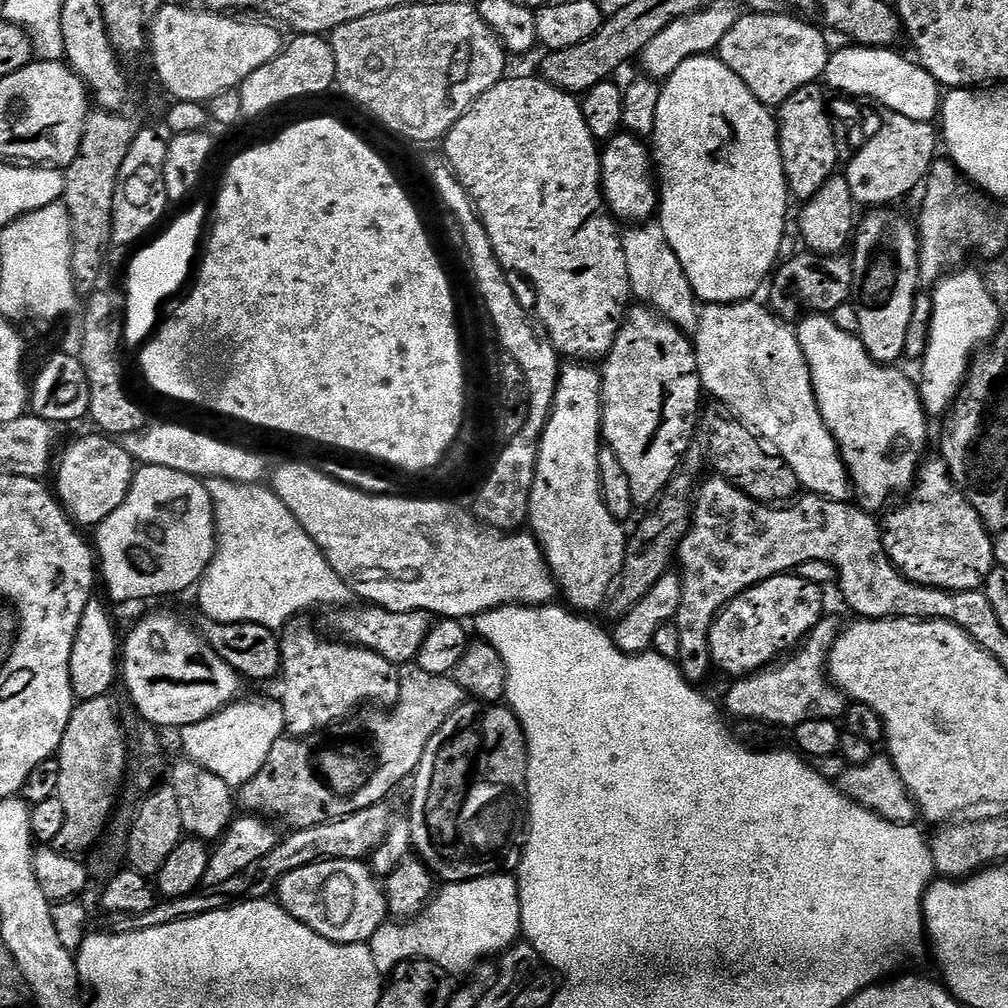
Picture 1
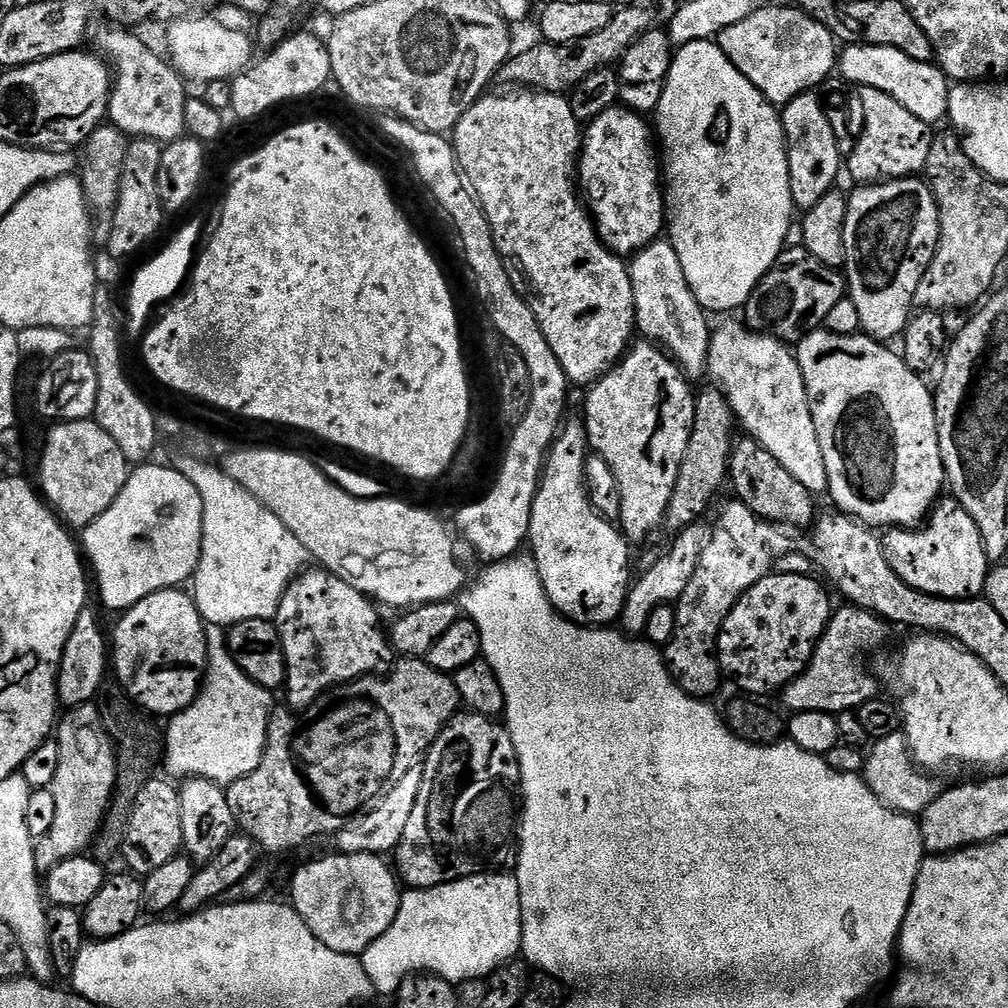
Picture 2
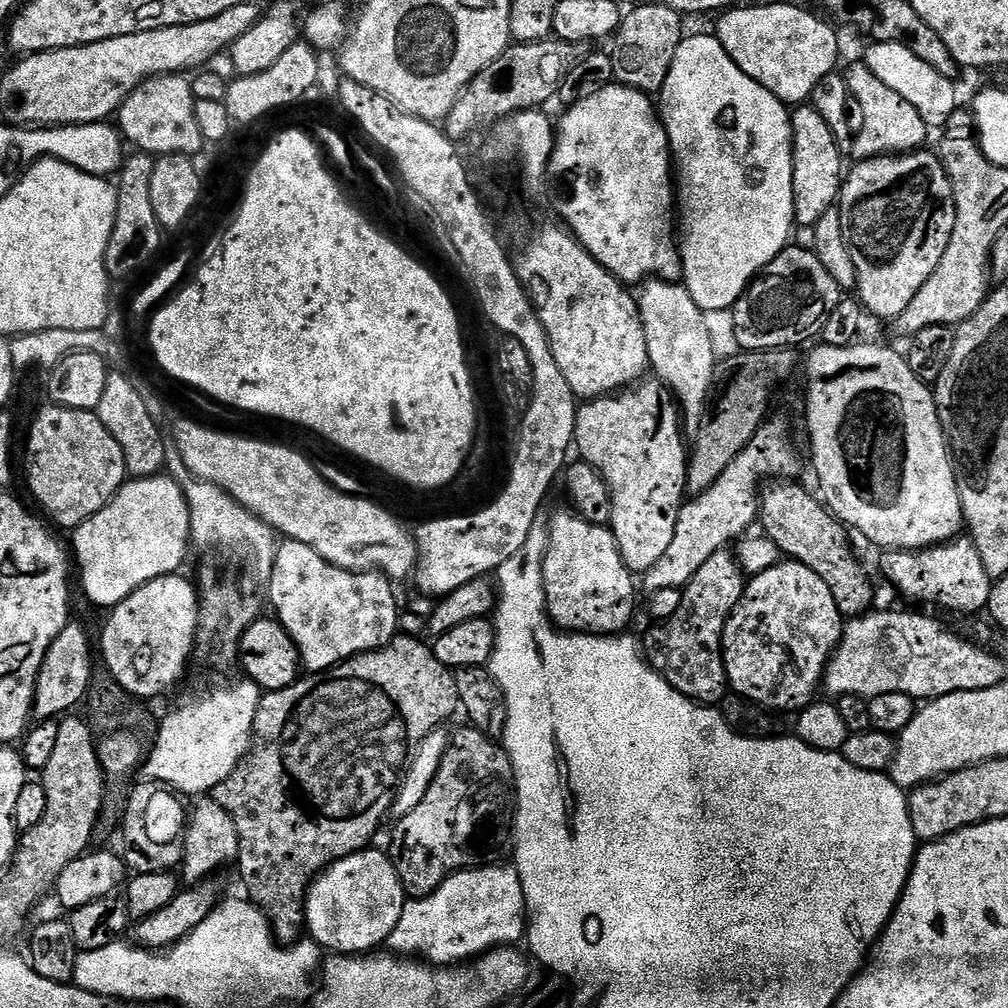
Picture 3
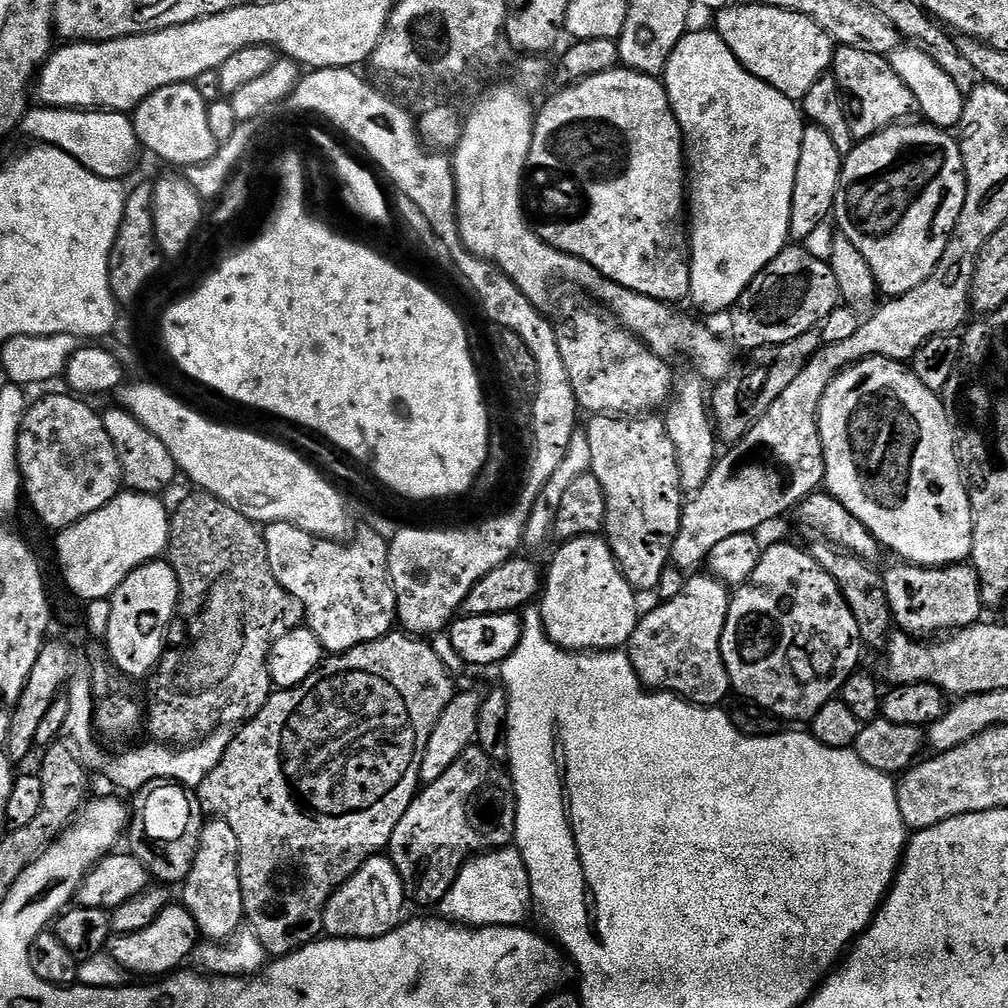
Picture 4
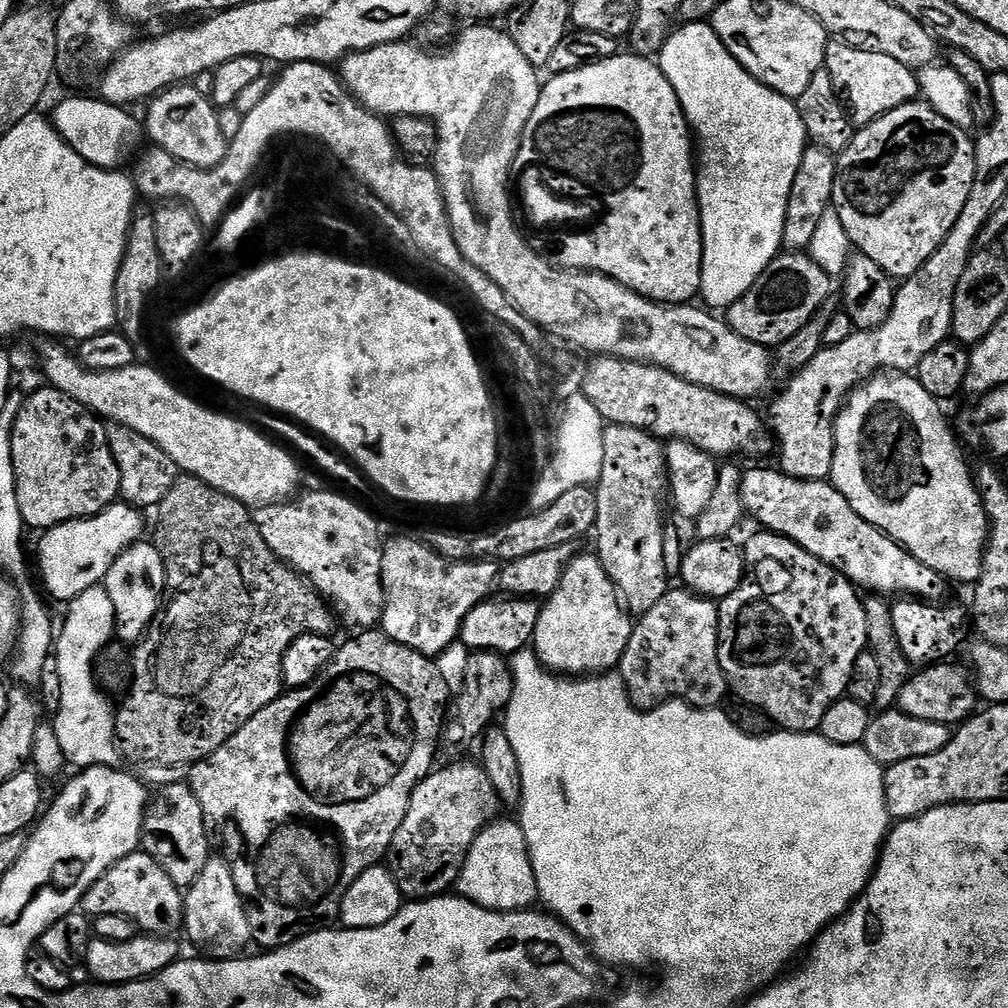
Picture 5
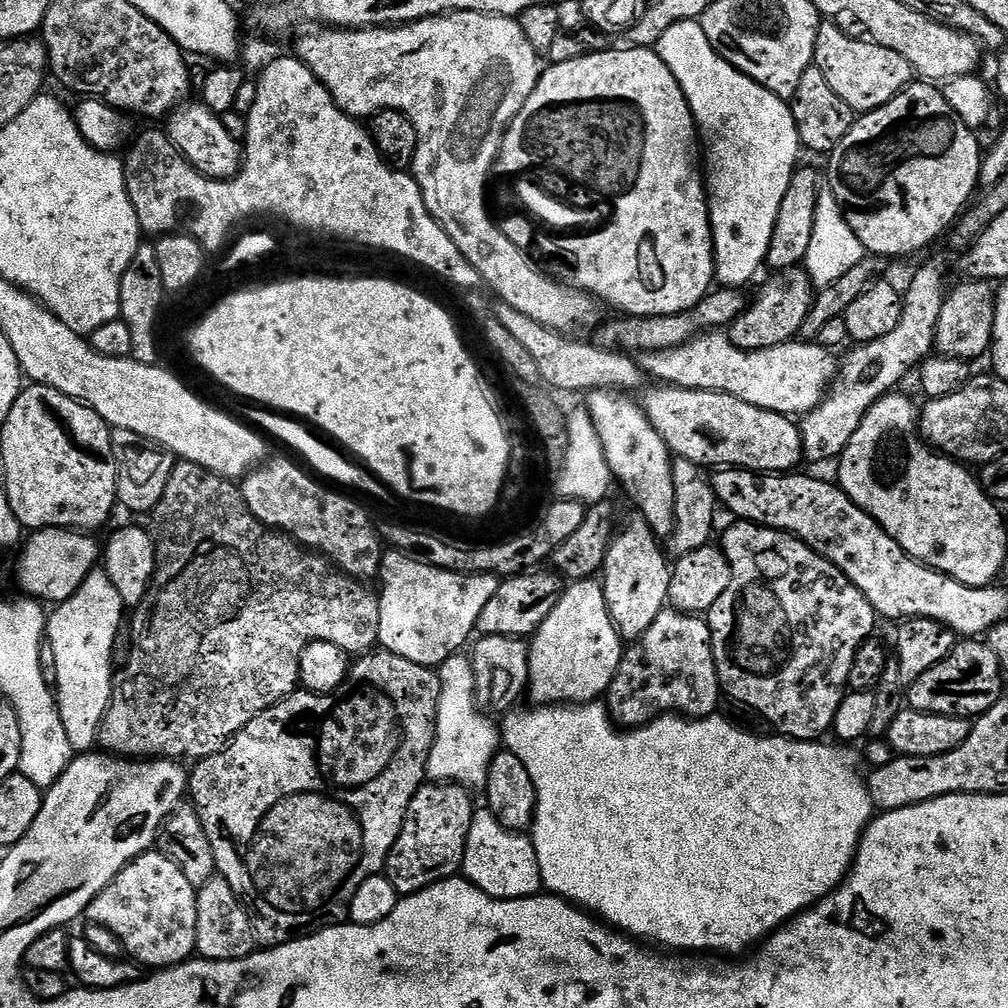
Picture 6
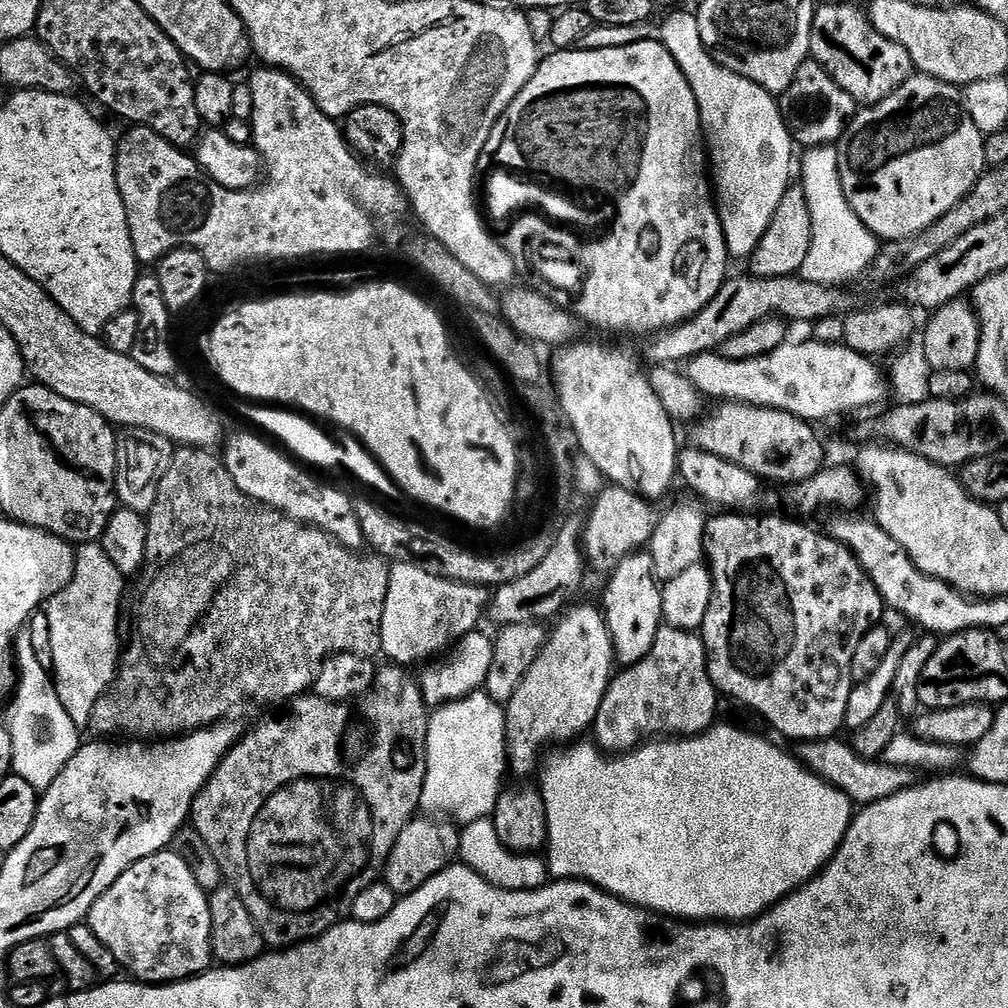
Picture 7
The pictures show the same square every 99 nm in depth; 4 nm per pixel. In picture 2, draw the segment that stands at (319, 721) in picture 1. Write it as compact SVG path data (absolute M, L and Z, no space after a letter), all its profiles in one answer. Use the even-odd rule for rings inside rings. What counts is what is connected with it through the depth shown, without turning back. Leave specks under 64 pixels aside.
M319 566L309 567L288 583L274 623L288 671L286 704L289 709L309 708L319 696L349 680L392 671L398 656L385 625L384 628L380 625L379 610L372 597L362 594L362 590L354 590L350 582L342 582L342 578Z

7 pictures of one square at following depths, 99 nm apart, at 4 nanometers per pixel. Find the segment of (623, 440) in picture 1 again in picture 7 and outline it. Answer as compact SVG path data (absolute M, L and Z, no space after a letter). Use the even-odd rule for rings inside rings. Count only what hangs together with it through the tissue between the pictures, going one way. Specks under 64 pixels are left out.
M641 550L627 556L607 577L608 589L604 592L602 611L608 623L612 655L617 665L642 662L642 658L650 654L650 646L654 646L654 638L658 638L658 630L664 624L662 584L652 573L653 570L652 557Z

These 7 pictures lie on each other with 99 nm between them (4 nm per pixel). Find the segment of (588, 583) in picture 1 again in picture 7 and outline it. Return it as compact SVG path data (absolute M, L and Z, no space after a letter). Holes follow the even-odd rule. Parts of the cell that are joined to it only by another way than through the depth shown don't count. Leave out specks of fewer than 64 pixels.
M569 607L559 617L560 625L553 632L551 629L544 649L506 706L508 764L511 771L513 768L520 775L517 777L528 778L536 763L538 768L540 748L546 747L551 740L564 746L583 737L580 735L595 725L598 706L602 706L602 698L612 683L612 639L604 613L599 607L576 607Z

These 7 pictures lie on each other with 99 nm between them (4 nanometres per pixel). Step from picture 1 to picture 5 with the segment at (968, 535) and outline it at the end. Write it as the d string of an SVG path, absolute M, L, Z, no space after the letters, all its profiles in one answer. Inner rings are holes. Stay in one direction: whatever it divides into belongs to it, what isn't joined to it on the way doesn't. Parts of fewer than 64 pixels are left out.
M900 598L892 604L894 630L898 634L902 654L906 654L909 664L931 666L947 661L963 646L968 632L970 636L969 613L964 613L960 608L943 608L944 606L940 602L925 602L915 598Z

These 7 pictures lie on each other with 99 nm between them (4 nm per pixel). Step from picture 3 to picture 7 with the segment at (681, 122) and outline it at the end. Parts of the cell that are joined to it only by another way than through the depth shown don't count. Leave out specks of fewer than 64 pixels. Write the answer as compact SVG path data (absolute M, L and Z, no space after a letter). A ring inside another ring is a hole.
M672 10L665 15L668 17L660 28L658 39L666 46L666 50L670 50L670 54L674 54L674 62L678 62L682 74L686 74L686 82L690 82L694 98L698 102L700 126L704 129L706 151L710 157L710 180L714 185L714 199L720 213L728 255L732 258L748 258L758 246L758 242L762 242L762 234L766 234L770 218L774 218L774 210L778 210L778 202L782 202L782 194L786 194L786 190L793 183L792 133L784 124L777 97L762 86L717 64L716 59L704 48L695 15L691 11L680 11Z

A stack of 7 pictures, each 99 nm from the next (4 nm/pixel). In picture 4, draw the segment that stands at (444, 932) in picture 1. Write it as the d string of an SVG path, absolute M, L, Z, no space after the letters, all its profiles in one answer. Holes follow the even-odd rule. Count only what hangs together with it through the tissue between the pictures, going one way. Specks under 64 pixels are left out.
M509 846L477 854L460 867L456 880L438 905L443 919L469 928L489 928L490 926L523 925L528 911L533 911L534 901L530 874L519 848Z

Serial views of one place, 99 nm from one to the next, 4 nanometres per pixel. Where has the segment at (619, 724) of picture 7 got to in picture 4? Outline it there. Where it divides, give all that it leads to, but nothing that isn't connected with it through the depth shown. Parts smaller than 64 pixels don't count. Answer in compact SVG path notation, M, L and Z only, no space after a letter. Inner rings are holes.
M692 574L687 577L682 586L682 594L677 594L674 598L657 603L657 608L652 608L643 613L640 619L636 622L636 629L634 634L628 639L626 645L626 651L630 662L634 666L636 671L636 677L639 678L640 683L644 685L645 689L653 692L671 692L680 697L681 700L688 701L689 704L698 704L701 708L714 708L723 705L723 700L730 696L732 692L732 683L728 677L728 671L724 665L724 659L722 658L722 630L726 626L726 618L728 617L728 607L732 601L730 595L729 585L723 581L716 579L709 574L702 574L702 576L696 576L700 574Z

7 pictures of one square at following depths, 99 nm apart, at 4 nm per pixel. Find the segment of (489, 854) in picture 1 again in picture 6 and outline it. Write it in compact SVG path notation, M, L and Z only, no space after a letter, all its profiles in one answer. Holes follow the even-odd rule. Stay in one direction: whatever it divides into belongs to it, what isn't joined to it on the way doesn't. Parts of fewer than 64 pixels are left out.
M428 782L416 791L386 865L388 880L401 897L414 896L438 882L451 880L463 869L466 838L470 834L470 822L474 811L472 796L473 793L469 789L447 782Z

